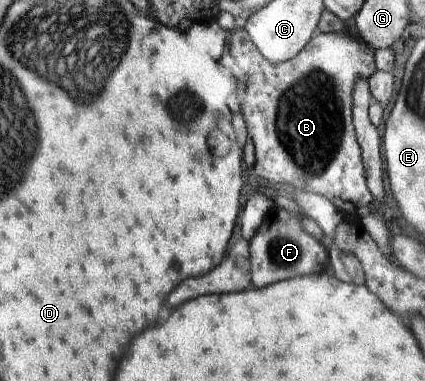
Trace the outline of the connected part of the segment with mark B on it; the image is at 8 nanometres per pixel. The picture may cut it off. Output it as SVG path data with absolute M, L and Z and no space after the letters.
M232 29L228 43L230 44L229 53L234 58L234 70L239 74L246 75L246 83L240 85L240 93L244 100L241 101L241 114L243 115L247 127L247 136L245 146L243 147L243 160L246 162L248 173L258 175L258 177L262 177L262 179L266 179L266 181L270 181L270 183L294 185L296 189L324 195L324 197L327 197L336 206L338 211L343 213L345 218L356 217L358 209L368 207L374 200L366 183L360 144L353 126L354 86L358 79L365 81L377 71L375 64L375 48L373 45L361 37L351 36L348 32L325 34L316 29L312 34L312 39L310 39L294 57L273 64L265 57L262 57L262 54L257 50L257 47L251 41L249 33L245 29Z

